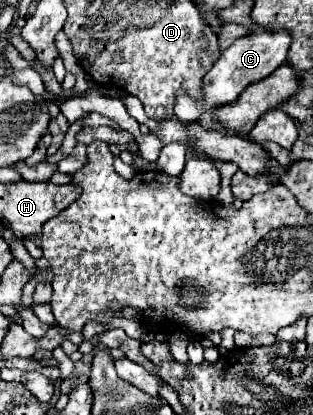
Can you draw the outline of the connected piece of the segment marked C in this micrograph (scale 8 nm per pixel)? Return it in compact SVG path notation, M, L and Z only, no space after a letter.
M257 28L249 36L235 40L227 50L221 52L221 58L215 62L215 66L211 68L211 72L205 74L201 98L195 100L187 92L183 92L183 90L177 92L177 96L175 96L175 108L173 108L175 118L181 124L191 124L191 122L197 122L203 112L207 112L211 108L225 106L229 102L235 102L239 98L239 94L249 84L267 78L273 70L277 70L287 60L289 44L291 44L291 36L287 32L267 32L263 28Z

